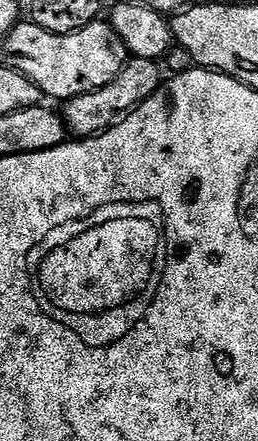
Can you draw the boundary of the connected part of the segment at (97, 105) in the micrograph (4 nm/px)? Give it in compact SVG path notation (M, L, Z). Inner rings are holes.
M130 57L118 78L108 83L108 87L100 87L96 91L88 91L84 95L76 95L65 101L61 106L60 116L66 125L67 134L74 139L96 137L125 119L137 105L144 103L153 93L161 90L164 76L162 77L158 67L160 67L158 61L143 57Z

